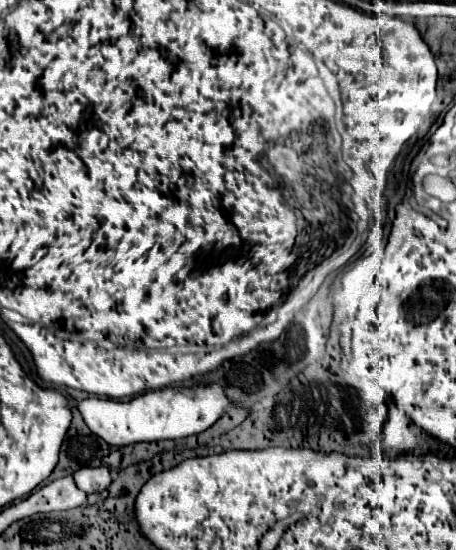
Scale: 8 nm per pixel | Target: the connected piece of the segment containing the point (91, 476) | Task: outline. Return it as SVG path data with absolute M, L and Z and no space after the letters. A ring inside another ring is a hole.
M99 466L99 468L81 468L73 474L77 486L91 494L91 492L103 492L109 484L111 484L111 470L107 466Z

